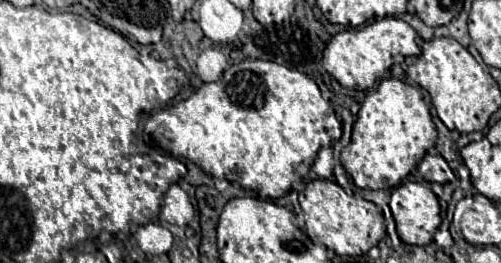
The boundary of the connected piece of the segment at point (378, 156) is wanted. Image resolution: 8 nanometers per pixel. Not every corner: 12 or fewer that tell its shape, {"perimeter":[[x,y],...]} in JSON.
{"perimeter":[[389,77],[341,151],[358,188],[391,189],[437,143],[423,93]]}

